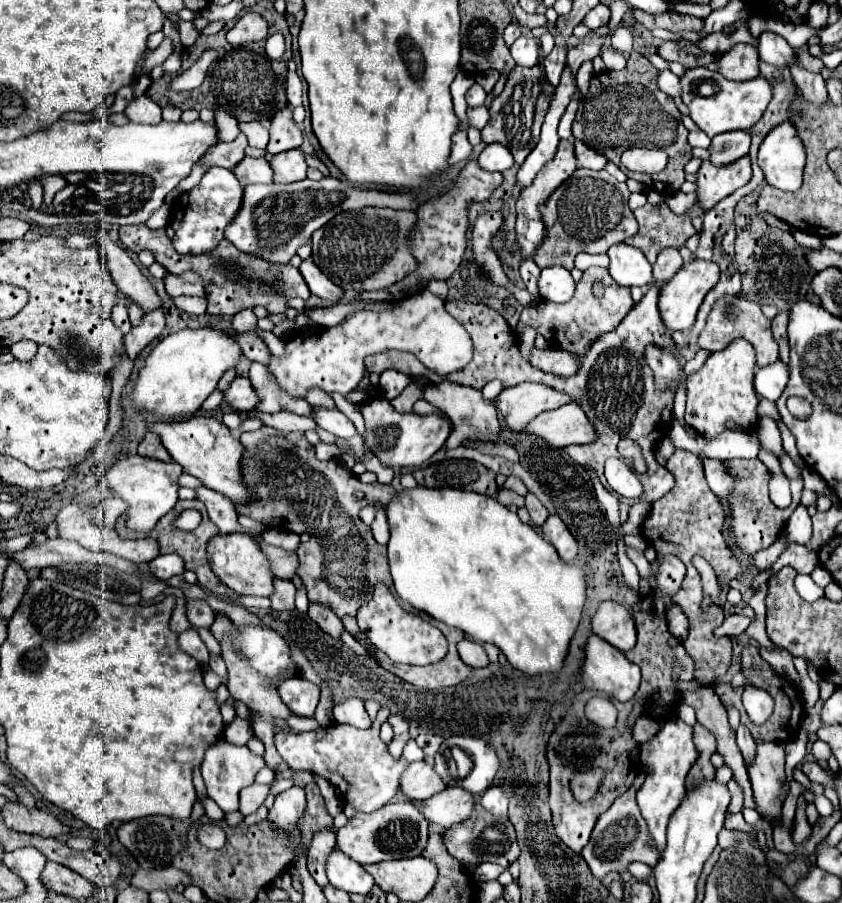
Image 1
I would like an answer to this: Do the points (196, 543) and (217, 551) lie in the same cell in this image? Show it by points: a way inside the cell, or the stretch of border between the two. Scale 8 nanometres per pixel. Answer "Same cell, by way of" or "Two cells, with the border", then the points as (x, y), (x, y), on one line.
Two cells, with the border (218, 535), (214, 536), (207, 545), (207, 555), (211, 569), (228, 588), (231, 588), (239, 595)

